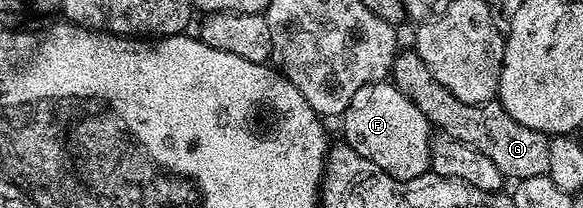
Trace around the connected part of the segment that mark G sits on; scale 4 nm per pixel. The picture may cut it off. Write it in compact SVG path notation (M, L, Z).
M413 51L396 52L395 61L391 64L389 74L390 80L404 93L407 98L415 104L417 111L425 115L425 119L431 124L442 136L452 137L485 155L488 159L493 159L497 171L501 171L504 178L520 181L530 177L545 177L549 171L549 137L548 134L533 131L533 127L525 127L525 123L517 123L509 111L505 111L503 106L498 103L488 103L485 105L470 105L461 103L461 99L454 97L448 89L441 87L437 79L433 79L433 71L425 67L425 63Z

